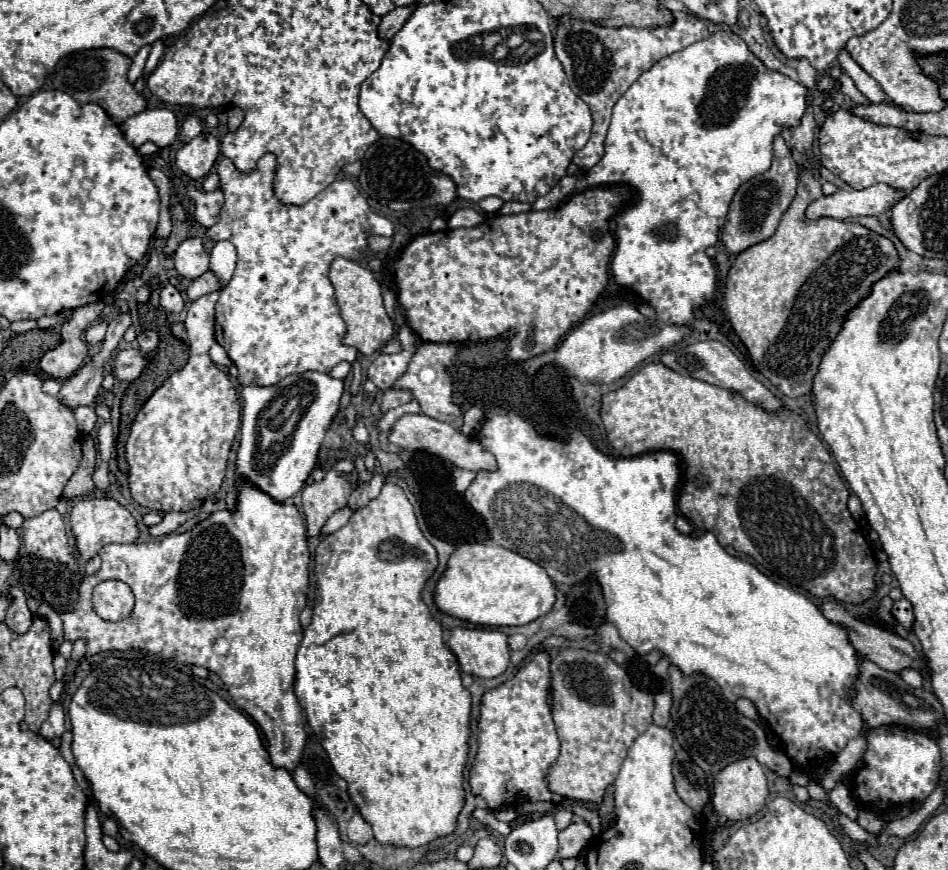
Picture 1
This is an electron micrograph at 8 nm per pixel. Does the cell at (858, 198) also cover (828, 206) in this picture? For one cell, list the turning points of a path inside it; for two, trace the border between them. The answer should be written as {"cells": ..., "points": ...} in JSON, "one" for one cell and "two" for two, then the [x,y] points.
{"cells":"one","points":[[857,197]]}

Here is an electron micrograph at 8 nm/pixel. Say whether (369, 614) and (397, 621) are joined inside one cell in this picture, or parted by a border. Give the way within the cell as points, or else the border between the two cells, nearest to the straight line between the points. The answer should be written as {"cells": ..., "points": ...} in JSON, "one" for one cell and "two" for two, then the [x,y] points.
{"cells":"one","points":[[382,619]]}

